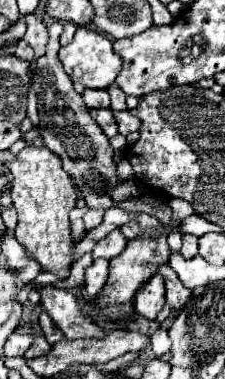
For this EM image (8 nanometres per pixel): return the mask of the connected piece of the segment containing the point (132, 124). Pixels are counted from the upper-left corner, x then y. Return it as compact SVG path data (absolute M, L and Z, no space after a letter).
M130 109L114 111L114 119L118 121L118 133L122 133L122 135L128 135L128 133L134 133L140 129L140 119L134 117L130 113Z

